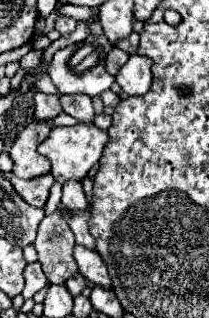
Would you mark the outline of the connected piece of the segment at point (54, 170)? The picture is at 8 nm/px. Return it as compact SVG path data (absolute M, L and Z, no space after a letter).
M77 123L73 127L53 127L49 137L39 145L39 153L45 155L51 163L51 175L57 183L65 183L69 179L81 181L89 169L99 163L103 147L107 143L107 133L101 131L99 127L95 127L93 123Z

